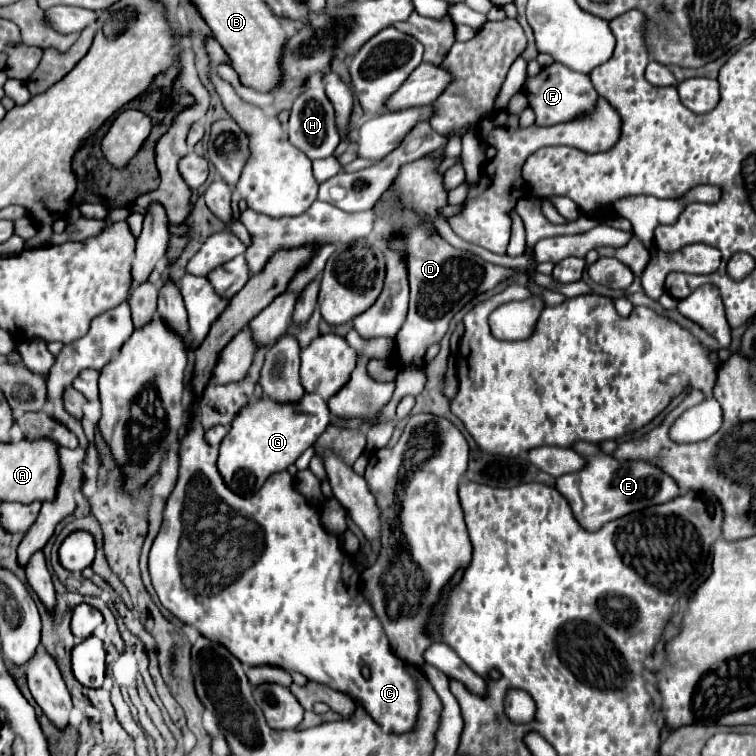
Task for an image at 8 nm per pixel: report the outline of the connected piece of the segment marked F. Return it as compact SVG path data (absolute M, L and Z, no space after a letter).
M554 62L548 68L542 68L542 72L536 78L526 78L526 84L522 90L528 98L530 108L536 114L536 124L540 124L540 126L572 122L582 116L588 116L594 112L596 102L598 102L598 94L592 86L590 76L582 74L582 72L574 72L558 62Z

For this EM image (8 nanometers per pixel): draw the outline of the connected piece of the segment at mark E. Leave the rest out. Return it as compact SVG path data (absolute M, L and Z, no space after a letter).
M576 442L572 444L572 448L582 456L588 456L592 464L588 464L584 472L574 472L572 476L560 476L556 480L556 490L568 500L574 518L588 532L598 532L604 524L618 520L630 512L670 502L680 492L678 484L652 464L640 464L640 462L620 464L618 460L612 460L612 456L604 454L596 444L590 442Z

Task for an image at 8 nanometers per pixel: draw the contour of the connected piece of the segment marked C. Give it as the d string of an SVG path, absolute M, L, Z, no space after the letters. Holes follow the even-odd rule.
M188 406L188 430L180 440L176 486L166 502L164 522L148 558L152 584L162 606L180 622L194 626L204 638L228 648L246 668L276 666L300 672L312 682L348 694L386 732L412 732L420 712L418 680L390 652L384 628L360 592L360 574L338 536L324 528L320 506L310 504L296 490L288 472L272 474L256 496L236 496L222 484L216 468L218 452L212 452L204 440L204 428L196 418L194 408ZM362 666L370 666L370 678L360 674Z

